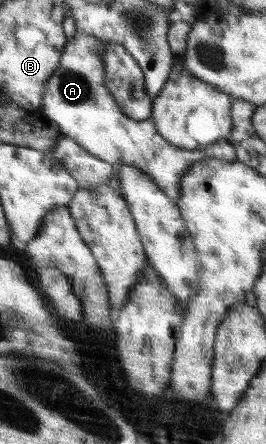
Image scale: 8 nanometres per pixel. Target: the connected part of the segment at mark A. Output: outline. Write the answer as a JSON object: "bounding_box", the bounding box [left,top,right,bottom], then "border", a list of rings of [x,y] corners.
{"bounding_box":[41,32,236,204],"border":[[[75,32],[75,36],[64,48],[59,67],[45,84],[41,109],[49,121],[57,123],[65,136],[73,138],[77,144],[115,168],[125,164],[149,173],[151,179],[175,204],[181,195],[181,177],[189,166],[207,158],[236,161],[236,148],[228,139],[197,149],[184,149],[173,143],[169,144],[169,140],[157,132],[156,125],[151,120],[136,121],[125,116],[103,81],[106,66],[104,53],[107,46],[107,41],[92,34]]]}

